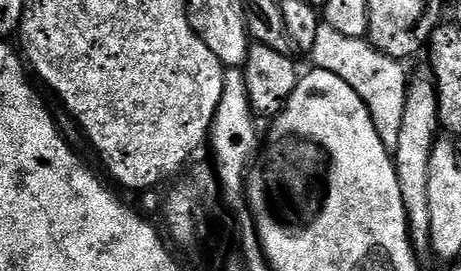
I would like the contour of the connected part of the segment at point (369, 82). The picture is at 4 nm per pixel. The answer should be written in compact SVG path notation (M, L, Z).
M321 25L318 29L310 58L313 59L313 64L317 68L336 74L343 84L347 79L352 79L352 83L356 83L356 87L360 87L360 92L356 96L367 108L373 126L380 123L380 128L376 130L377 134L384 131L384 135L388 135L388 139L398 139L398 133L402 129L402 113L406 94L405 64L401 60L392 59L380 51L376 51L364 39L342 37L342 33L338 33L338 29L327 25Z

